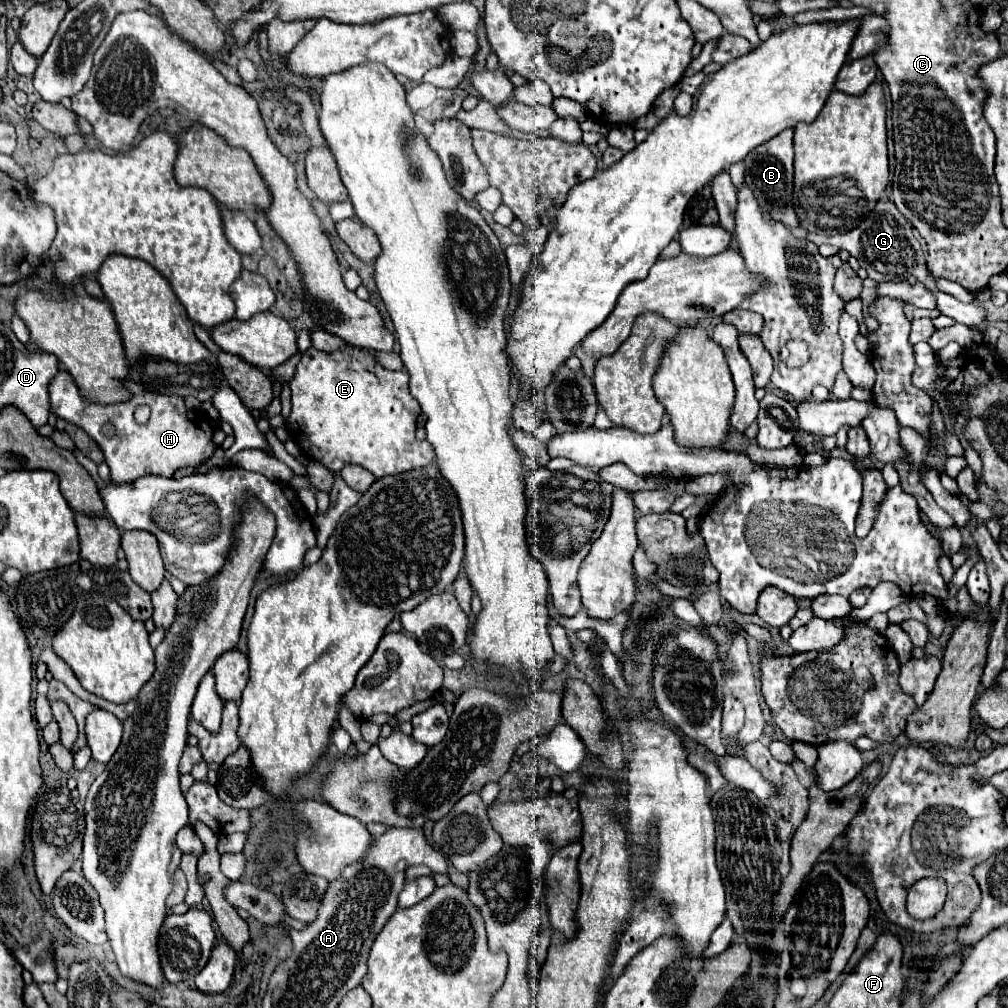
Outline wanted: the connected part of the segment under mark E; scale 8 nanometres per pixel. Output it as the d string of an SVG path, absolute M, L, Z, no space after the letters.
M310 347L300 357L296 375L290 381L290 391L292 413L288 419L288 429L292 435L296 435L294 441L304 453L316 457L334 473L338 473L346 463L356 463L374 473L378 479L382 479L386 475L398 475L412 469L428 467L434 461L432 447L414 437L420 405L408 391L408 373L388 371L380 367L370 353L348 349L324 353Z

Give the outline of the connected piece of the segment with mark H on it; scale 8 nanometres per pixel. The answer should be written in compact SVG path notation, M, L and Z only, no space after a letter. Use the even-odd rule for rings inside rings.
M60 369L50 383L50 405L58 417L82 427L100 445L114 483L136 481L142 475L172 477L180 467L198 469L200 463L206 463L216 449L212 439L214 427L204 413L196 414L196 421L192 421L195 420L195 412L186 408L182 397L152 393L132 381L128 401L100 405L82 397L72 375L66 369ZM138 405L148 405L152 411L148 423L144 425L134 421L134 409Z

